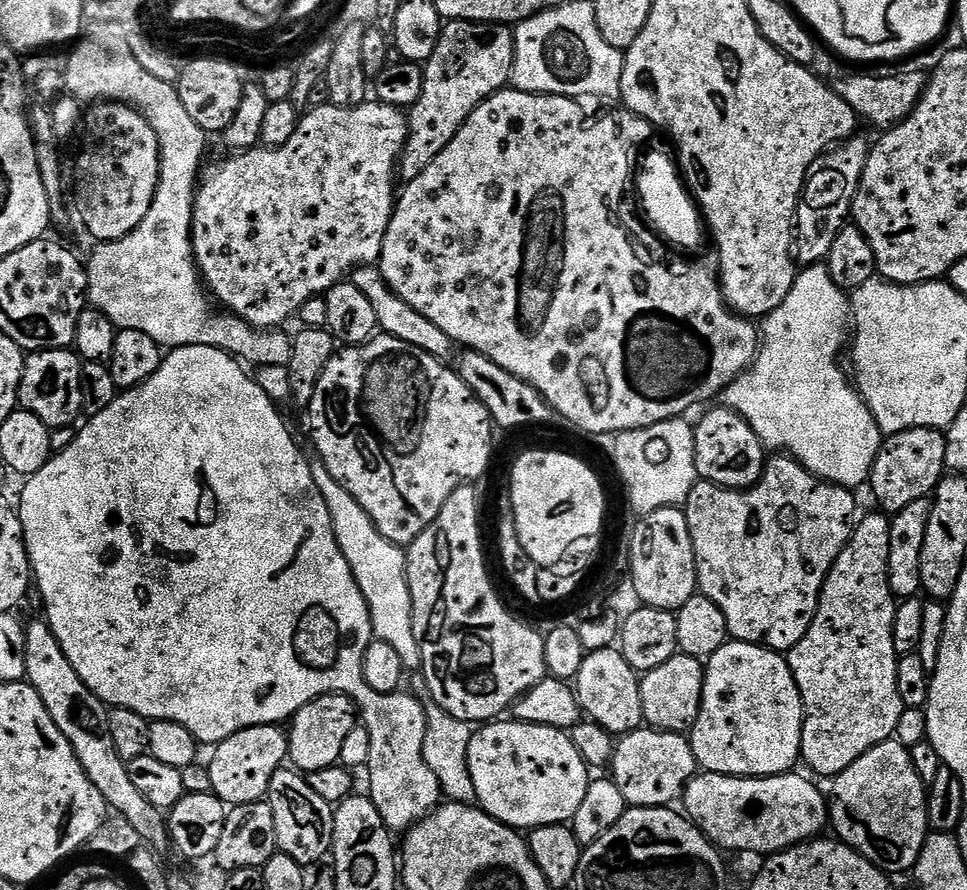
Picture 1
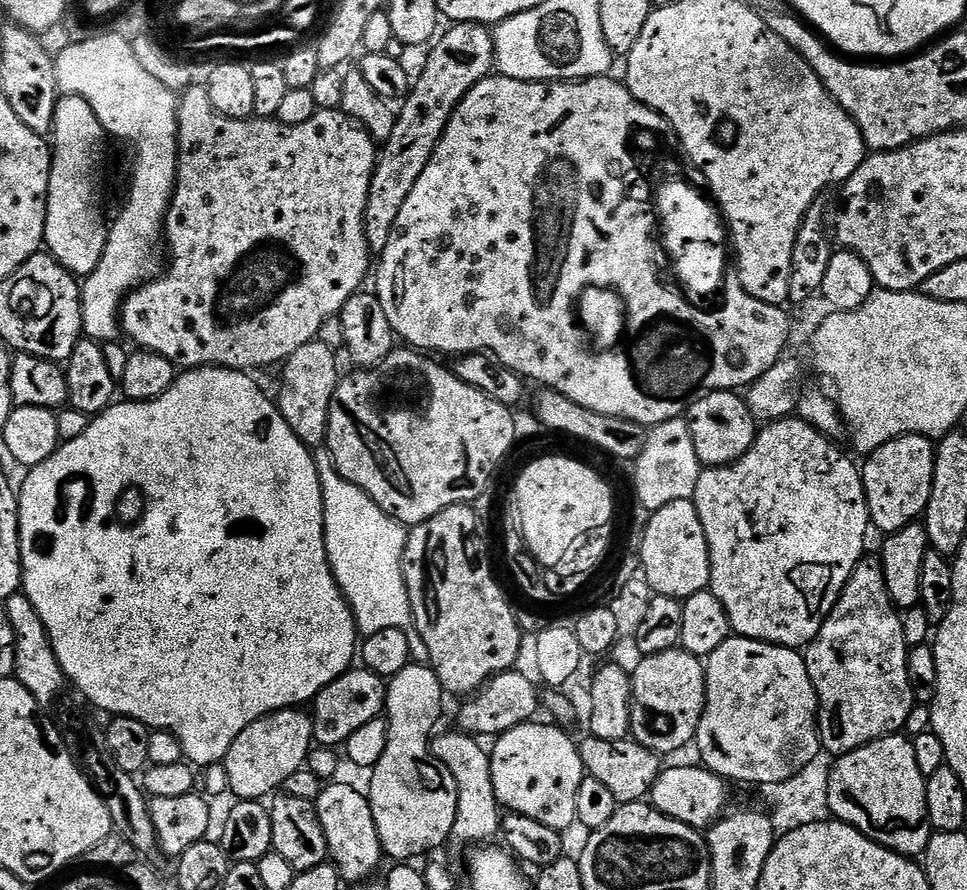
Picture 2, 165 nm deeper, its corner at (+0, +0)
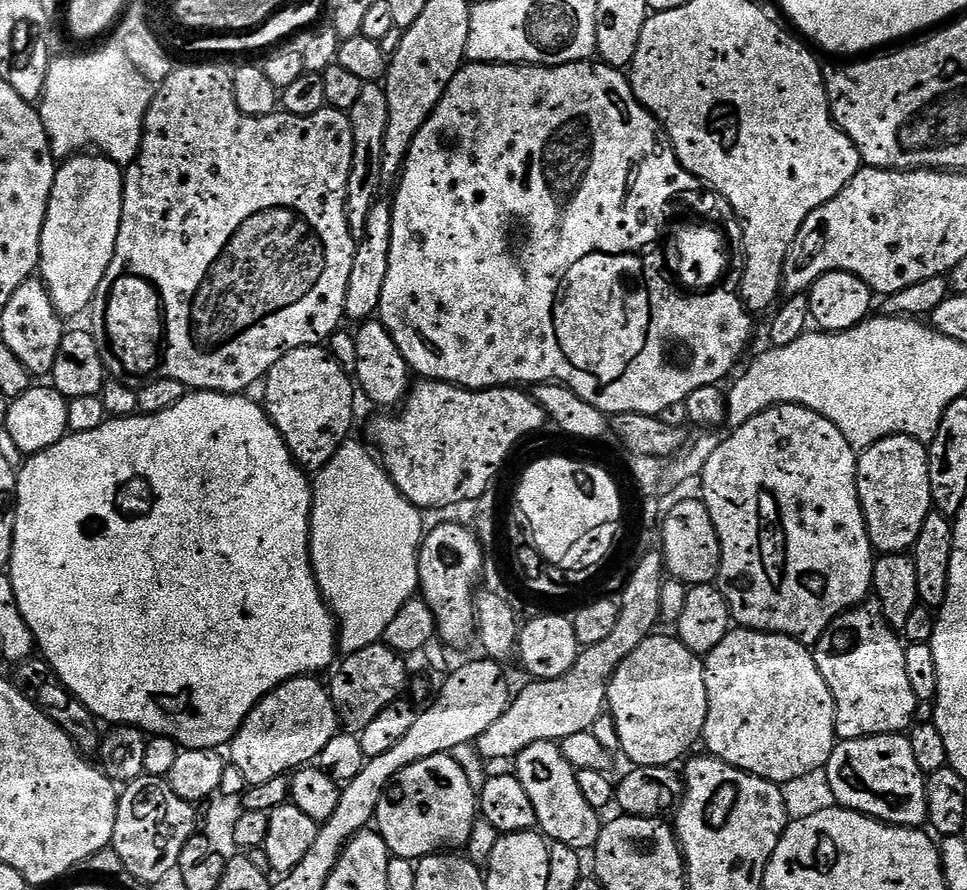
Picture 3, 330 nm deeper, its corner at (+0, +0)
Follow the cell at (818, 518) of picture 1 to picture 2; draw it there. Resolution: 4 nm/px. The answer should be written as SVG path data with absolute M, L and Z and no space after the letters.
M785 418L765 423L756 433L754 446L742 458L733 464L721 468L704 468L698 478L698 486L694 490L691 501L696 505L698 518L702 522L702 530L706 534L706 542L710 550L710 591L716 595L718 602L728 612L728 621L737 636L745 636L751 640L761 640L767 644L781 644L783 648L803 649L812 643L812 639L820 633L824 619L832 613L838 602L846 582L851 578L852 571L861 560L865 559L864 539L870 533L868 503L864 489L864 477L858 464L855 464L840 448L831 444L827 435L821 434L813 424L807 424L799 418Z

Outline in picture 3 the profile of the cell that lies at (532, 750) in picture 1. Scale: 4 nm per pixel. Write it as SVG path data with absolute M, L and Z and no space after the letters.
M546 740L530 745L514 760L514 775L522 782L526 794L530 794L530 802L534 802L534 814L539 831L549 841L565 844L577 850L595 849L602 827L601 813L592 808L582 798L582 790L578 790L577 771L566 762L559 743Z

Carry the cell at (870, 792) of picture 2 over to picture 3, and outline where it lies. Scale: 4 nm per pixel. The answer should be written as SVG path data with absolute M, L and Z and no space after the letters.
M907 735L840 740L830 754L827 771L839 807L872 816L884 824L895 824L898 828L923 829L927 825L926 777L918 770Z

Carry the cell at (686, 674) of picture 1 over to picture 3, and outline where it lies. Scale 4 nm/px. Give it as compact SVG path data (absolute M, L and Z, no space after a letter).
M653 634L644 639L642 646L638 646L638 650L634 650L622 666L618 666L608 687L607 711L616 723L620 752L628 755L633 760L631 763L638 768L667 768L676 766L680 759L683 761L689 755L687 752L701 743L708 717L704 660L675 635L660 635Z

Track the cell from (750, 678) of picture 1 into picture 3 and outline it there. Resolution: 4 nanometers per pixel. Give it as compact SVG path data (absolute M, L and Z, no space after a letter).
M733 627L710 650L704 660L708 695L708 717L702 744L707 755L749 772L772 784L783 785L802 778L811 771L827 769L828 759L836 749L836 703L826 678L816 665L816 657L794 638L774 632L756 632L753 628Z

